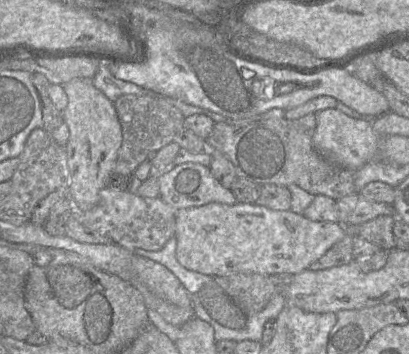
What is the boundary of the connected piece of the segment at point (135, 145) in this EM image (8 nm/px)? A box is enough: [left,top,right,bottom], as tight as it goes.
[112,93,184,175]

